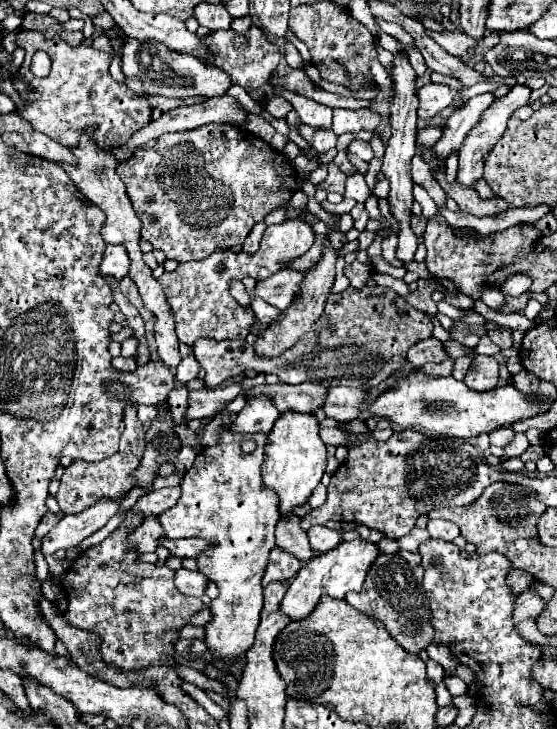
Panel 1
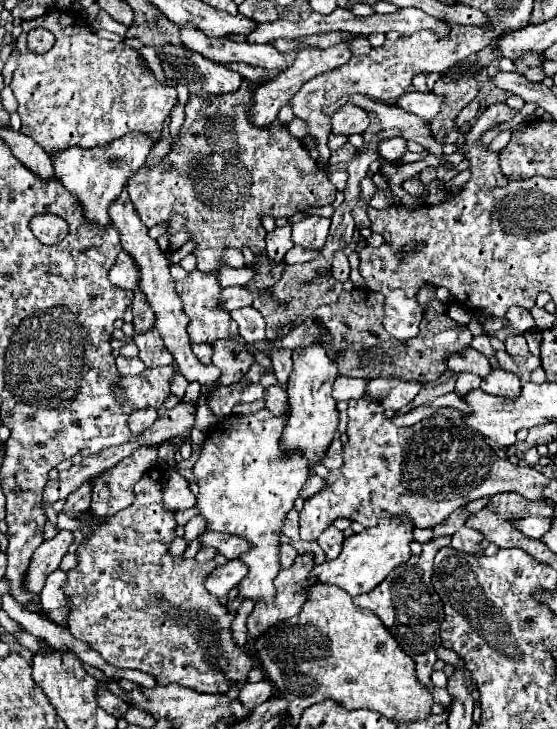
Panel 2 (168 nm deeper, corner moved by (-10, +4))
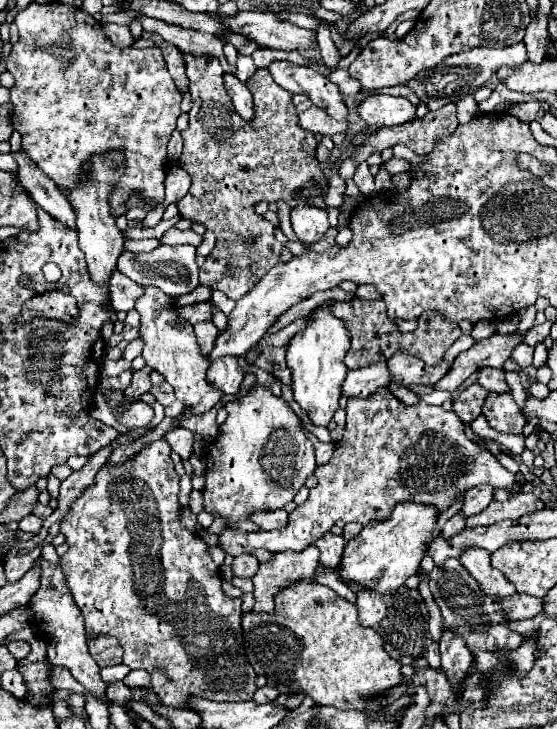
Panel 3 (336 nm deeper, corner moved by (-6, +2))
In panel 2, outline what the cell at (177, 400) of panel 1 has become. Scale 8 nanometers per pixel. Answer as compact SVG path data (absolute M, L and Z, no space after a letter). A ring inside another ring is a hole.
M176 372L171 381L171 392L182 400L187 386L188 381L179 372Z

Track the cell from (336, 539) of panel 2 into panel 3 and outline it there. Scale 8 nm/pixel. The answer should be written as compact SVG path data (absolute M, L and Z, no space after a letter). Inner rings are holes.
M327 532L325 536L321 536L315 546L319 548L321 552L321 564L327 566L327 568L337 568L341 558L343 558L343 550L345 550L345 544L347 540L343 536L335 536L331 532Z

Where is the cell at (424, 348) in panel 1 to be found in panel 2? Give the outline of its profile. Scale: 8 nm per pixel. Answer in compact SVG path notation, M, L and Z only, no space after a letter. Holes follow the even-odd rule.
M465 348L461 352L455 352L455 354L449 354L445 358L445 364L447 364L447 370L451 372L473 372L473 374L479 374L481 378L489 374L491 370L491 364L489 360L477 352L475 348Z

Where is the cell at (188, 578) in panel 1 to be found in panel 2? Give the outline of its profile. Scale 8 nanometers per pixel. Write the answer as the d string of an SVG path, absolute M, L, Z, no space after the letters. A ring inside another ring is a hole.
M229 560L223 566L217 566L207 578L205 578L205 588L211 590L213 596L221 598L227 596L229 590L233 586L239 584L239 580L243 580L243 576L247 574L247 568L243 566L243 562L239 560Z

